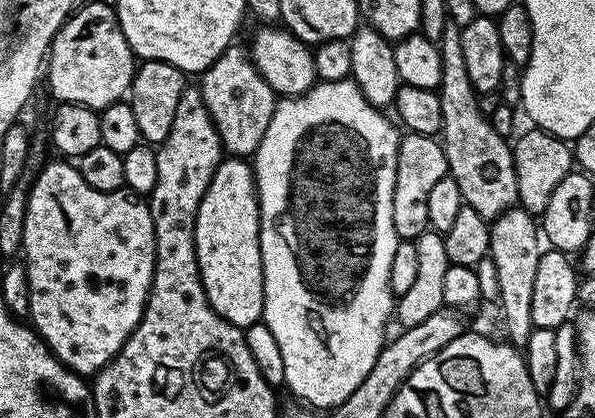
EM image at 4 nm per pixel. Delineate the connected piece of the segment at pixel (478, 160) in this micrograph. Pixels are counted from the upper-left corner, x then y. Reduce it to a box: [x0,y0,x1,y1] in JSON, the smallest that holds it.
[437,25,519,221]

